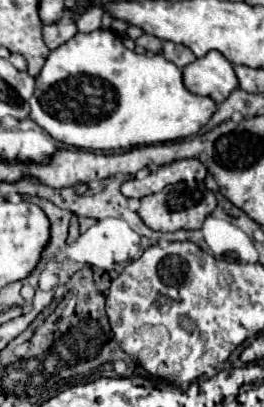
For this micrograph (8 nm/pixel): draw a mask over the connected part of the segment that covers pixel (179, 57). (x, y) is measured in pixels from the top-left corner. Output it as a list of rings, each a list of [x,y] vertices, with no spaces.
[[[163,42],[163,56],[169,62],[177,64],[179,68],[191,64],[197,58],[197,56],[193,56],[193,52],[189,52],[189,48],[185,48],[181,44],[173,44],[173,42]]]

